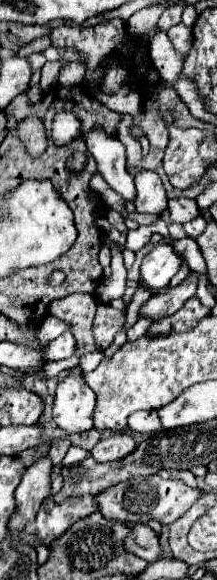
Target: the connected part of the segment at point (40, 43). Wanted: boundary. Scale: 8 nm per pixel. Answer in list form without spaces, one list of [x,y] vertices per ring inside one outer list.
[[[43,36],[33,40],[28,44],[24,44],[18,51],[17,55],[20,57],[28,57],[30,54],[35,52],[42,52],[43,50],[51,46],[51,40],[49,36]]]

